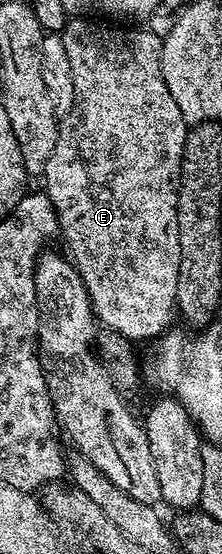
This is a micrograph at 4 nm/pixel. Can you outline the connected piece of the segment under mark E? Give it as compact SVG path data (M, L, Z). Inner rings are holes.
M74 16L67 21L66 26L60 32L72 68L74 103L69 112L61 115L56 148L52 148L52 156L48 156L46 165L44 192L52 200L58 217L61 241L66 241L67 251L65 250L65 253L78 270L80 280L90 297L90 306L94 310L95 319L105 329L120 332L120 336L129 338L135 344L141 344L145 338L150 338L149 340L161 338L171 327L170 320L176 316L174 297L180 276L180 244L178 243L176 212L178 211L178 189L180 188L180 164L188 124L184 116L180 116L180 108L176 108L176 100L172 100L172 92L168 92L168 84L164 84L162 39L157 38L149 28L134 29L138 28L127 28L122 24L107 24L105 21L91 20L86 16Z

